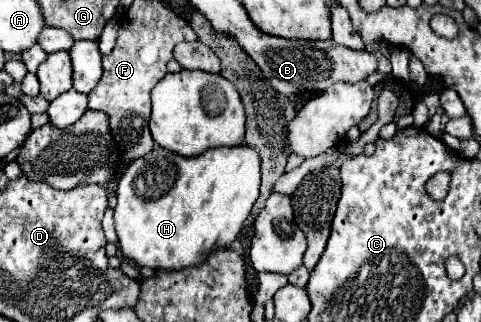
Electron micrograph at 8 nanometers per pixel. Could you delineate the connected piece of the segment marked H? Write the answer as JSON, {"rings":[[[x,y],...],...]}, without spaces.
{"rings":[[[250,145],[212,147],[196,157],[180,157],[162,147],[154,147],[148,155],[136,159],[120,177],[118,205],[114,209],[114,225],[122,253],[138,267],[182,269],[198,265],[210,251],[230,247],[238,237],[260,187],[260,155]]]}

